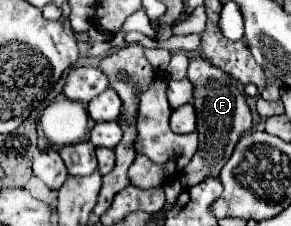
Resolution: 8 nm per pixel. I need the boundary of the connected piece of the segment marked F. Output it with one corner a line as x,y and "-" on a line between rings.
203,55
189,59
187,77
193,83
193,105
197,111
197,133
199,133
199,149
191,163
185,167
181,175
181,183
185,187
193,187
207,177
217,177
227,159
231,157
239,137
251,129
251,113
245,103
245,95
241,93
235,79
225,75
219,67
213,67

